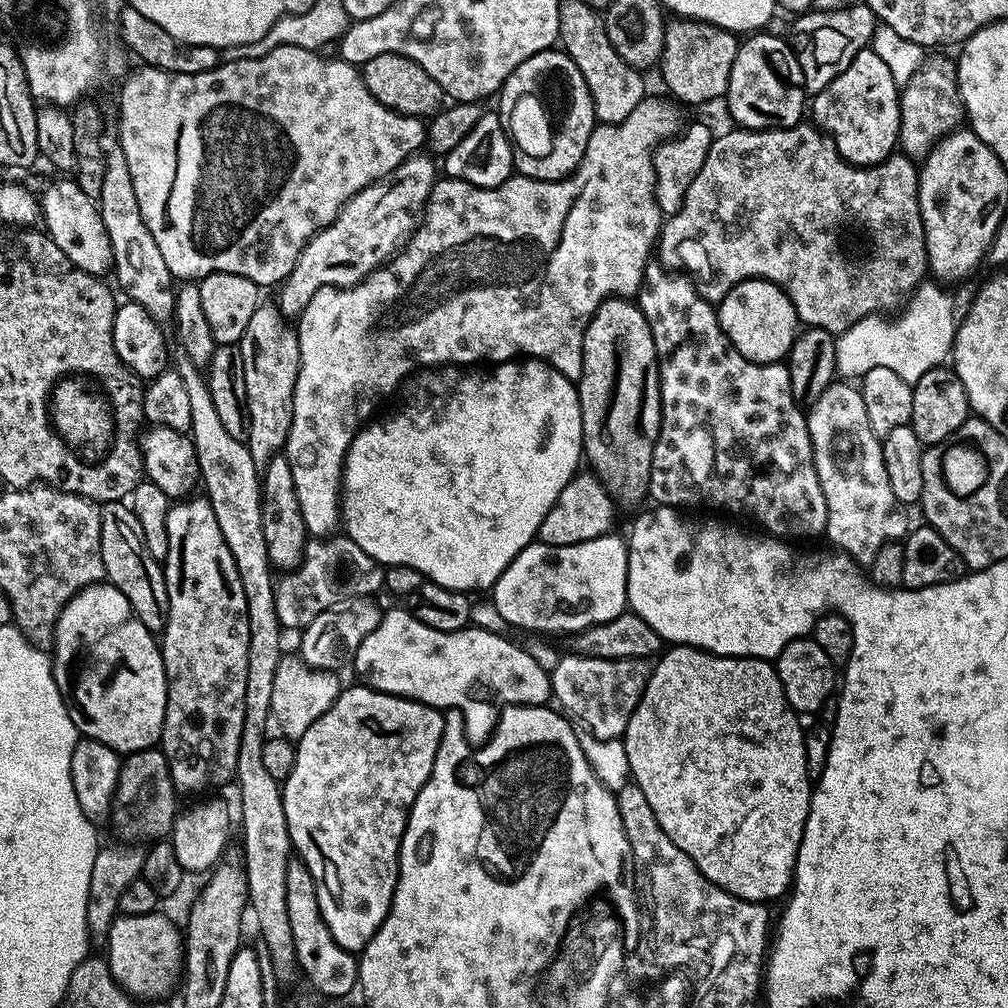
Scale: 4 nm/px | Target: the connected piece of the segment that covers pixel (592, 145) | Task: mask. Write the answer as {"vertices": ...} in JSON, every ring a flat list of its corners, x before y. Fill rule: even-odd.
{"vertices":[[648,94,645,95,642,102,638,102,638,106,634,106,634,110,622,123,597,123,590,134,590,142,586,142,582,162,572,175,566,176,562,180,535,180,529,176,513,174,510,179,499,184,497,188,479,188,466,183,465,180,437,179,428,196,428,202,424,206,424,215,416,231,412,233,411,240,392,257,389,263,377,268,375,272,371,272,366,280,361,280,359,284,349,288,322,286,313,294,310,302,306,302,306,306,300,311,298,323,295,325,296,337,300,343,300,365,294,386,292,425,288,441,284,444,282,452,290,462,290,474,294,474,294,490,298,494,302,522,308,528,309,537,327,538,337,531,338,525,341,523,340,497,342,495,344,459,348,453,348,447,352,445,352,440,365,421,373,415,371,412,408,375,411,377,421,366,476,366,479,365,476,364,479,360,503,362,520,357,535,358,547,360,568,380,579,381,584,357,584,335,590,318,596,313,602,301,613,298,632,298,639,293,640,283,644,281,644,267,650,262,651,256,648,255,651,252,653,255,658,244,662,227,662,213,656,201,656,175,654,174,652,153,656,151,657,146,664,143,665,140,671,140,682,128,679,112,681,109,671,99,668,100,659,100,658,97]]}

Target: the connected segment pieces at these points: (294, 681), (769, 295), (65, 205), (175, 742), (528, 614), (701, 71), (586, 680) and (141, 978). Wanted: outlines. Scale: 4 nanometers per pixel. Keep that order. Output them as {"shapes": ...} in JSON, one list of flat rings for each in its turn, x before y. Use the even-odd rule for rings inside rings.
{"shapes":[[[281,655,278,674,274,674,272,695,271,719,275,727,277,724,281,728,277,729,289,740,299,741,300,736,306,734,306,730,310,730,310,726,318,718,322,718,322,714,326,714,326,710,330,710,330,706,340,695,342,683,340,684,338,676,335,671,312,668,299,655]],[[744,280,730,290,718,304,720,329,747,360,755,364,775,364,787,357,798,335,798,317,783,290,768,280]],[[56,178,39,197,42,209,42,224,46,234,62,250,62,254,78,270,88,272,92,276,103,277,104,272,113,271,111,242,97,201,91,200,72,178]],[[207,498,192,499,181,499,168,509,168,553,162,562,168,595,168,624,162,633,168,697,159,747,168,760,172,781,180,794,220,788,235,777,244,721,246,666,250,654,248,603,246,594,242,594,242,578,238,578,234,554,230,554,230,546,226,546,226,538,222,538,218,518,214,518,214,510]],[[609,534,594,538,590,542,578,542,570,546,550,546,549,544,539,542,530,543,512,559,510,566,506,566,504,573,492,585,490,595,492,595,490,596,490,603,496,607,497,617,503,623,505,620,506,623,513,624,516,628,525,628,528,634,548,634,544,632,564,632,563,634,571,634,580,632,583,628,589,628,595,624,610,622,614,618,621,616,628,608,628,545,625,537,623,535,620,537,615,536,615,534]],[[672,18,664,26,664,49,658,69,664,75,665,86,681,105,708,104,719,96,720,99,727,97,737,47,737,33,708,24,705,20]],[[564,654,550,674,552,696,573,721,586,726,594,738,618,740,624,735,630,714,634,714,651,673,652,664,647,659,603,660]],[[159,911,145,916,117,915,108,928,106,937,106,959,112,977,129,996,141,996,144,1002,159,1001,172,996,182,980,184,941,181,929,176,929,176,924,170,917,160,915]]]}

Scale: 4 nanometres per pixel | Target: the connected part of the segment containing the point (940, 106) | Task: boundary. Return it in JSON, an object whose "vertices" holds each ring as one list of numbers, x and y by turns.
{"vertices":[[940,54,925,55,916,73,908,84,903,85,900,94,900,139,898,148,903,155,913,162,923,161,924,157,951,132,957,131,965,119,964,105,960,102,960,91,956,85,956,65]]}

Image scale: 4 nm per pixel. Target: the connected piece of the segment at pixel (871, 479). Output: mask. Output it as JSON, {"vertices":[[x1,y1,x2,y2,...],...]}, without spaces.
{"vertices":[[840,382,844,384,832,384,816,401,812,404,812,409,807,409,808,433,810,434,810,442,812,443,812,462,816,467,818,482,822,486,822,494,826,498,826,510,828,511,828,521,824,527,826,536,833,540,835,547,843,552,845,556,852,557,857,564,861,566,871,565,874,554,878,554,878,550,883,544,889,543,893,539,892,536,896,532,896,520,892,517,892,511,898,508,896,499,894,498,894,490,890,490,890,478,886,474,886,462,884,461,884,445,881,437,874,434,874,430,870,430,870,418,866,418,866,402,862,402,862,394,859,387,850,385,848,382]]}

